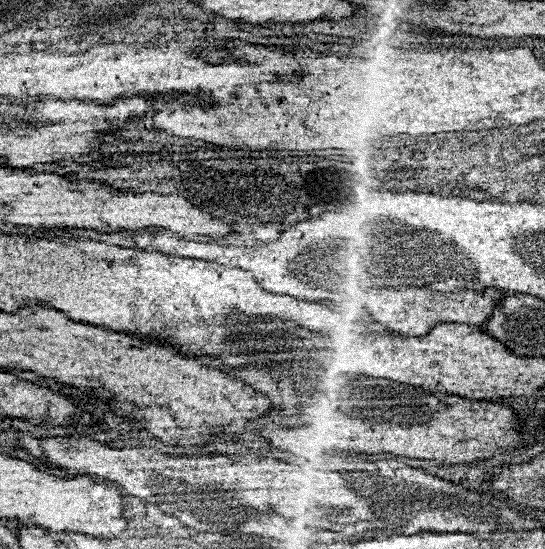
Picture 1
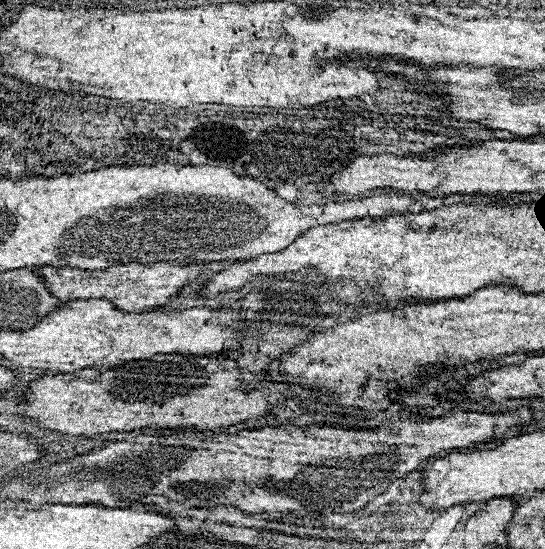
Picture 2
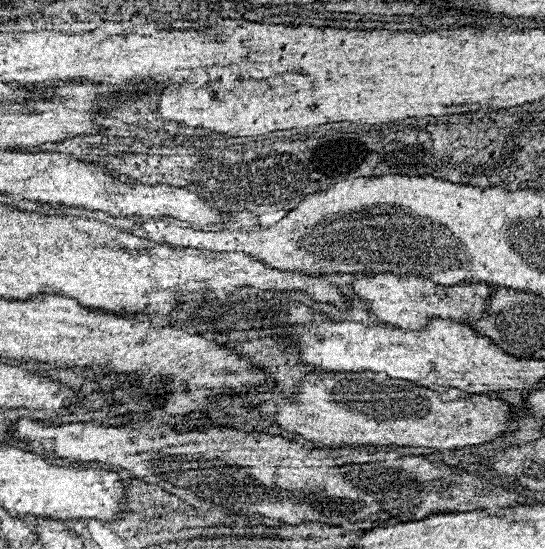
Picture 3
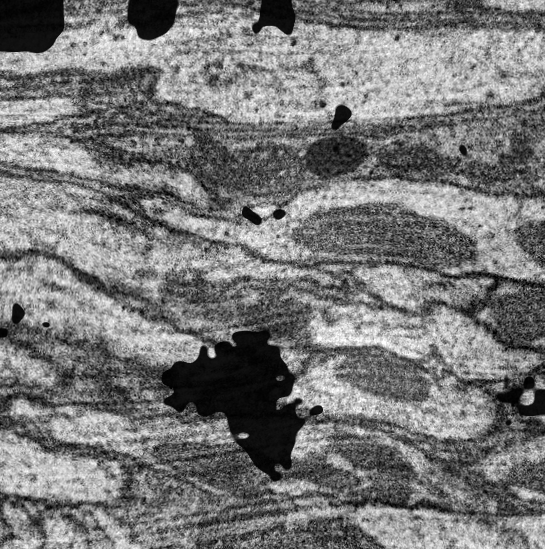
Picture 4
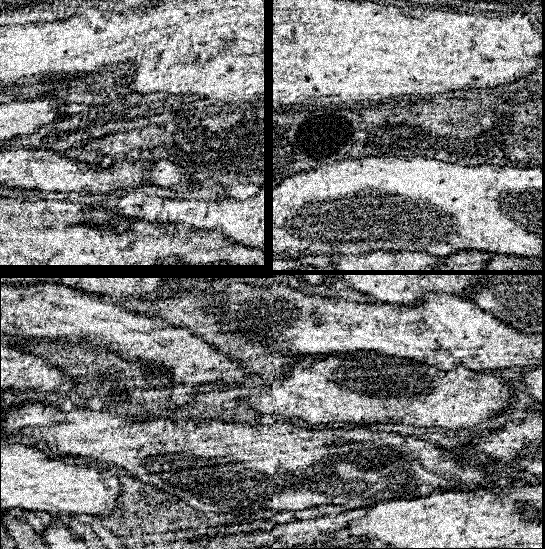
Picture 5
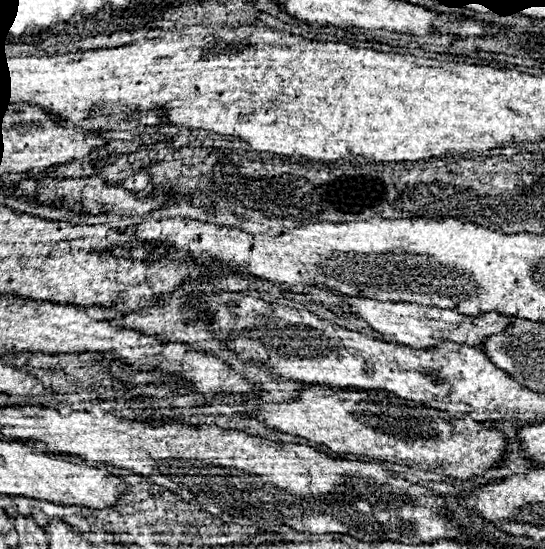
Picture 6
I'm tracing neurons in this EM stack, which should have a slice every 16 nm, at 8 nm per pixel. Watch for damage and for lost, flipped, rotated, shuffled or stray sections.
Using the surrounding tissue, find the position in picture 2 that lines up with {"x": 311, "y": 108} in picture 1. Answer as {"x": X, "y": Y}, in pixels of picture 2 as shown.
{"x": 227, "y": 63}

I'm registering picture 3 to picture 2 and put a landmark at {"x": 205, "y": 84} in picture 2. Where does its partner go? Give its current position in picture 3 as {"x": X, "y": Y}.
{"x": 342, "y": 104}

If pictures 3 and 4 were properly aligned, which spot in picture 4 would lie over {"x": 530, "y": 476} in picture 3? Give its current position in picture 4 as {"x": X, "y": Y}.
{"x": 522, "y": 484}

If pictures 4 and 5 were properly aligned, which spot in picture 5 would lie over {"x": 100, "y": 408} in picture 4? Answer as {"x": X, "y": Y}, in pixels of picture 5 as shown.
{"x": 105, "y": 415}

